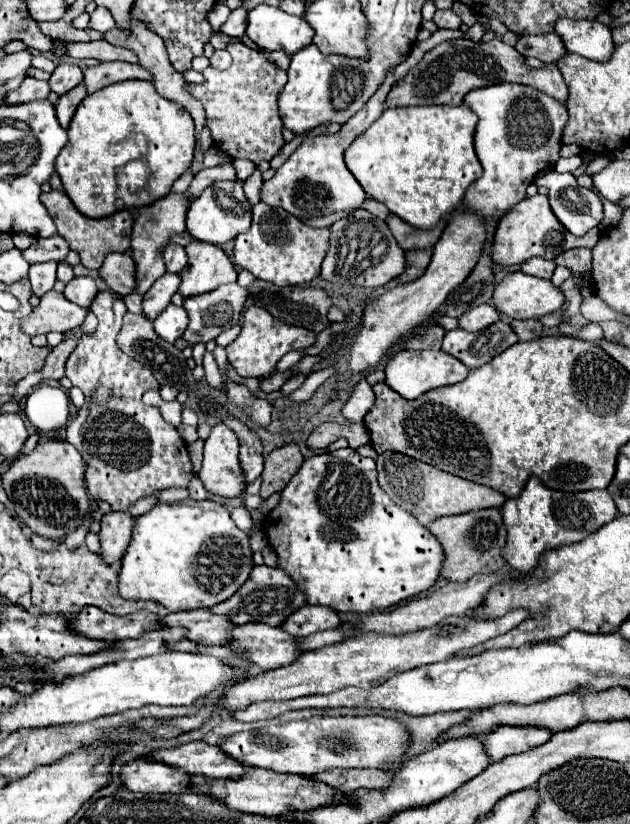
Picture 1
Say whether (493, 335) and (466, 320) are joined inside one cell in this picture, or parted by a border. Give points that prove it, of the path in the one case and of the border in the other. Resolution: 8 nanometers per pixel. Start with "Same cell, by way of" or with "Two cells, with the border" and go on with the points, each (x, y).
Two cells, with the border (459, 327), (468, 332), (479, 332), (494, 322), (498, 322), (503, 317)

